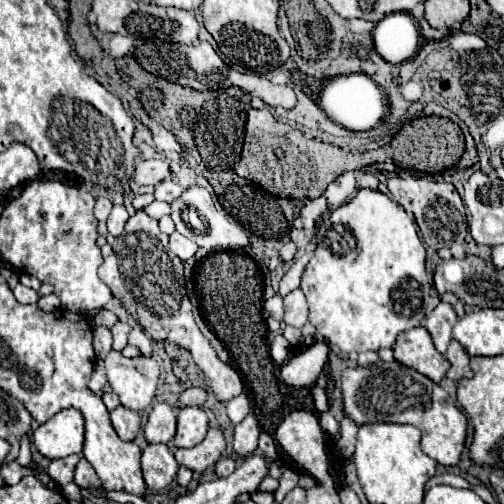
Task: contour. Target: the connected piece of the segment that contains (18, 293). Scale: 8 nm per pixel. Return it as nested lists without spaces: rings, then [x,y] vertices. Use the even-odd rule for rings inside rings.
[[[18,283],[16,285],[16,289],[14,289],[14,297],[18,299],[18,303],[36,303],[40,297],[38,297],[38,293],[34,291],[34,289],[30,289],[30,287],[24,287],[22,283]]]

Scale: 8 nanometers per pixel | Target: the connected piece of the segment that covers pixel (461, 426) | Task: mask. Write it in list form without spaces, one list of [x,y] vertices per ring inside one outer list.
[[[378,361],[370,367],[342,371],[344,413],[358,425],[374,421],[408,423],[422,431],[422,451],[442,467],[456,467],[466,445],[466,417],[450,399],[450,395],[418,371],[392,361]]]

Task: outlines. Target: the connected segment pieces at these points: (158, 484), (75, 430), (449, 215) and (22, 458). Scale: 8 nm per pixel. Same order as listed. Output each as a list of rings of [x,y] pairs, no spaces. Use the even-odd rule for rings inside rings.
[[[148,445],[142,451],[144,481],[152,491],[166,489],[178,475],[178,463],[168,445]]]
[[[64,409],[32,435],[34,447],[48,459],[60,459],[82,453],[84,447],[84,415],[78,409]]]
[[[396,173],[388,177],[388,189],[392,193],[392,199],[398,201],[406,211],[412,211],[416,217],[416,223],[422,231],[424,243],[432,249],[442,249],[442,247],[452,247],[454,243],[464,243],[464,237],[468,233],[466,225],[466,215],[464,215],[464,203],[454,189],[452,183],[438,183],[430,177],[414,177],[412,173]]]
[[[24,435],[24,437],[21,438],[19,455],[16,459],[21,466],[27,466],[31,462],[31,446],[31,438],[28,435]]]

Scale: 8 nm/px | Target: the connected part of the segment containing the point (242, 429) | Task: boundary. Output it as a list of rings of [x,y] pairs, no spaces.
[[[250,413],[250,415],[246,415],[246,419],[242,423],[236,425],[236,431],[234,431],[234,451],[238,455],[242,455],[242,457],[254,453],[256,447],[258,447],[258,435],[260,435],[258,421]]]

